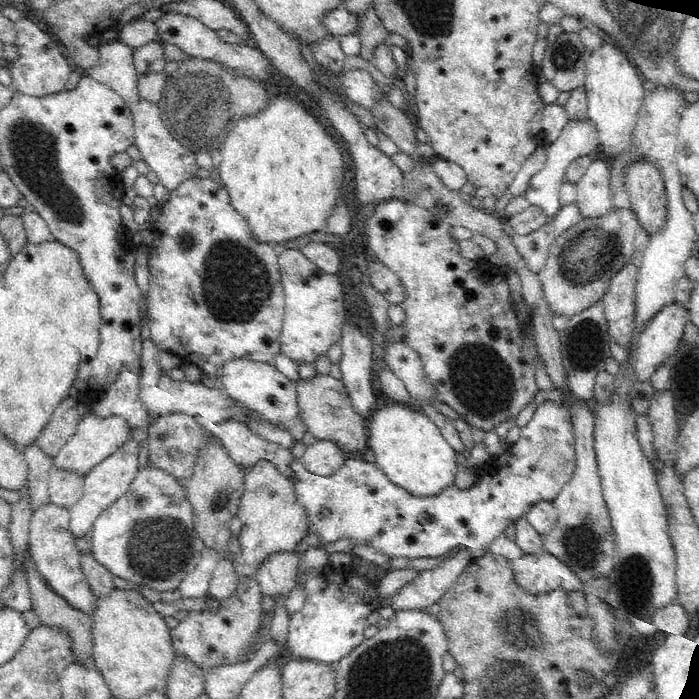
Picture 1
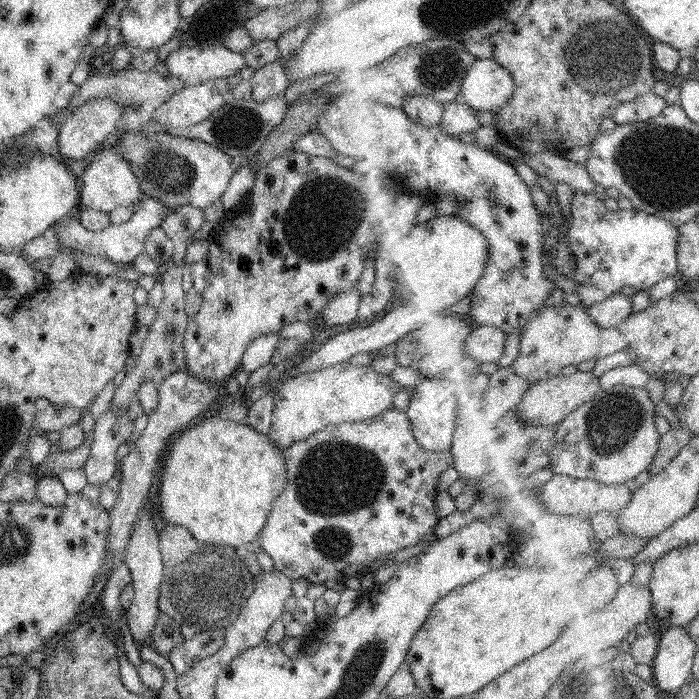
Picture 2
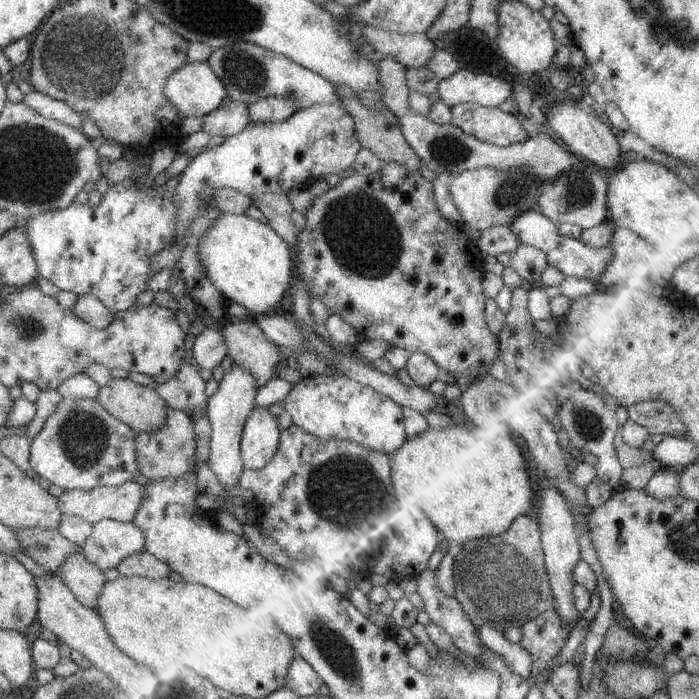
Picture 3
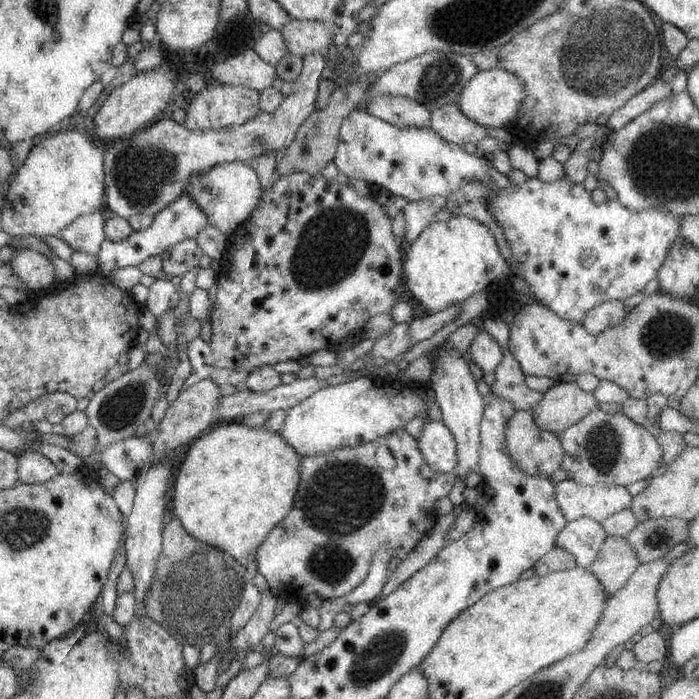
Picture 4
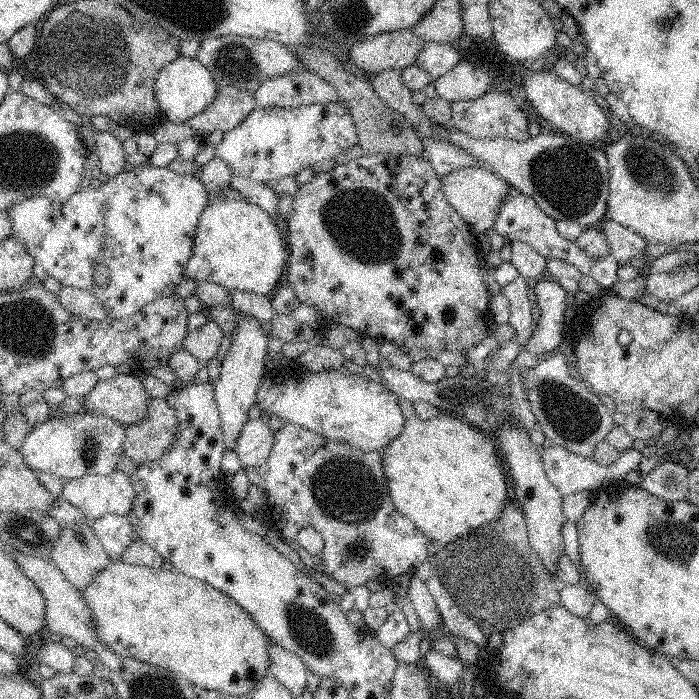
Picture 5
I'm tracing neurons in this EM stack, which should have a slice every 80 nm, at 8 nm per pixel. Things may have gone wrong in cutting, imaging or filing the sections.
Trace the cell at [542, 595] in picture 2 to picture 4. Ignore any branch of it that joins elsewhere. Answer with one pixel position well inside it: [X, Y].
[509, 633]

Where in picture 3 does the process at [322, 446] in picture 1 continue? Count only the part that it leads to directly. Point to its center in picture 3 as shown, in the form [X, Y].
[210, 347]

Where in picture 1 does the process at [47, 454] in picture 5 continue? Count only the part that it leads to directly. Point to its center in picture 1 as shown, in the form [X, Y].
[145, 536]

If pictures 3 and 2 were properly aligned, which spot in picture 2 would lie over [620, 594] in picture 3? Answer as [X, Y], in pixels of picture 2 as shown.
[86, 592]

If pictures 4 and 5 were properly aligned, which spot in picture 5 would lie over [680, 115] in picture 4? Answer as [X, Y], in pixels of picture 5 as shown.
[17, 116]

